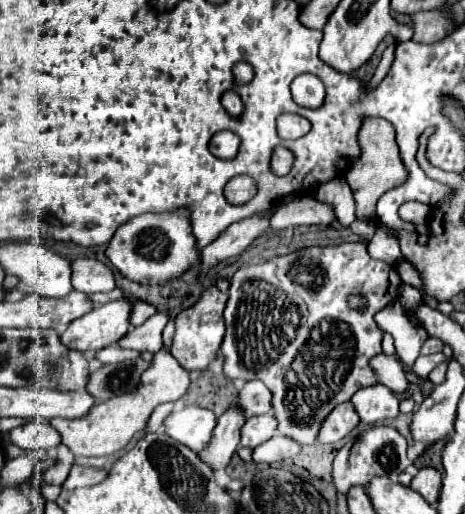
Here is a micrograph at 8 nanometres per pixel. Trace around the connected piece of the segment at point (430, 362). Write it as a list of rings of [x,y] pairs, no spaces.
[[[435,353],[435,355],[419,355],[417,359],[415,359],[415,363],[411,365],[411,373],[413,375],[417,375],[419,379],[423,379],[423,381],[429,381],[429,373],[439,365],[439,363],[443,363],[445,361],[445,355],[443,353]]]

